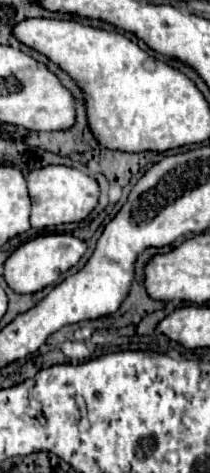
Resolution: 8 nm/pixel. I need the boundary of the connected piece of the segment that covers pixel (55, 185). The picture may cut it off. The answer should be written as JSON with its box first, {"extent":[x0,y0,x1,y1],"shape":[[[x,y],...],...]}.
{"extent":[27,165,99,229],"shape":[[[47,165],[27,173],[27,189],[31,197],[31,227],[41,229],[49,225],[83,221],[97,205],[99,185],[83,171],[65,165]]]}

